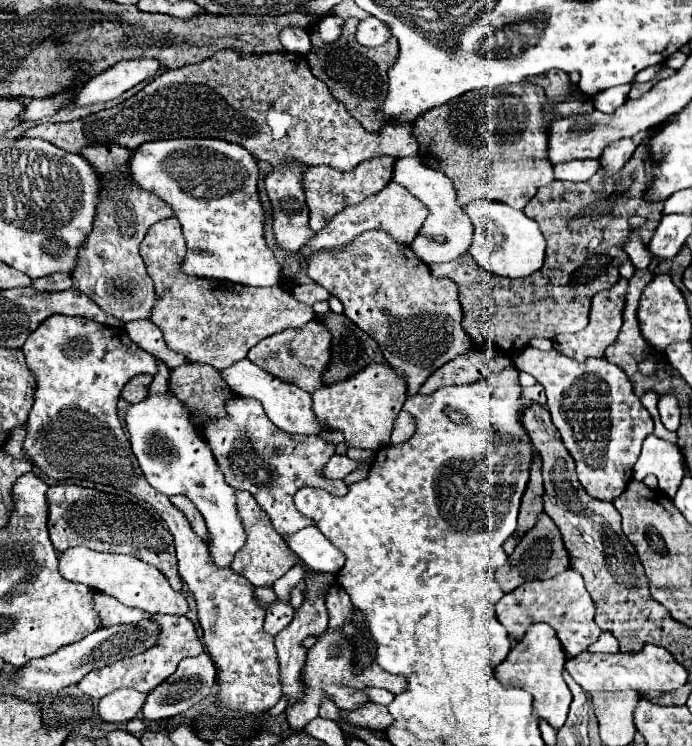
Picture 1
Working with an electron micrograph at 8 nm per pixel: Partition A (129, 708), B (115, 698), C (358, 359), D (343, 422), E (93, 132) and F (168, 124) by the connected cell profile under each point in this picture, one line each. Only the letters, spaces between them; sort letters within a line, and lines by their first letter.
A B
C
D
E F

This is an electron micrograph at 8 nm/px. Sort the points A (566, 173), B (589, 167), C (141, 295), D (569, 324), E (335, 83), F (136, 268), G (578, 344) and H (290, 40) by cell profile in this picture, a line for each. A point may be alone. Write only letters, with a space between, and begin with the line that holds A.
A B
C F
D
E
G
H

